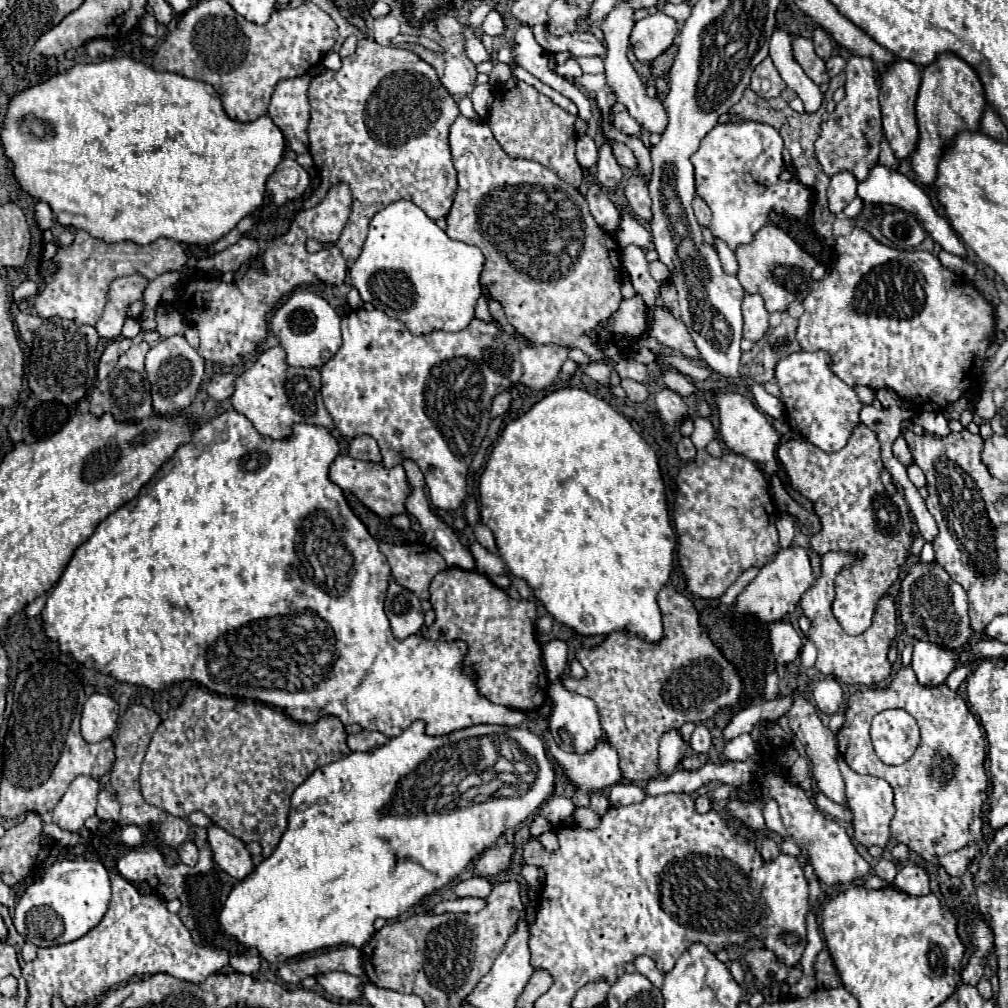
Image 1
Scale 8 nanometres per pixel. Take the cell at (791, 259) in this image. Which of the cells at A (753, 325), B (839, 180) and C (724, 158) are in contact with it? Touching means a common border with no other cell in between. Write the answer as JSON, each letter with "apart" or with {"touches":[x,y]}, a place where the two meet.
{"A":{"touches":[762,299]},"B":"apart","C":{"touches":[753,237]}}

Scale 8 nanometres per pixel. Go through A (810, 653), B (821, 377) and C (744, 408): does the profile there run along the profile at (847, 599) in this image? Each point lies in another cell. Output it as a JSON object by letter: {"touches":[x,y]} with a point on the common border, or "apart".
{"A":"apart","B":{"touches":[823,449]},"C":{"touches":[775,455]}}

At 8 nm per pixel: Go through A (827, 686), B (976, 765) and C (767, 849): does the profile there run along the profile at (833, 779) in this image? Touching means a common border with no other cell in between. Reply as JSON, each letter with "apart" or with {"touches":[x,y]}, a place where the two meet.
{"A":{"touches":[813,703]},"B":{"touches":[837,744]},"C":"apart"}

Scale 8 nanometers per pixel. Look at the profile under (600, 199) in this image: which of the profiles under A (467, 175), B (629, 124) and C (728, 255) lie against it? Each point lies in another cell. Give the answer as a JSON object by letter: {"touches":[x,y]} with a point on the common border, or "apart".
{"A":{"touches":[595,219]},"B":"apart","C":"apart"}

